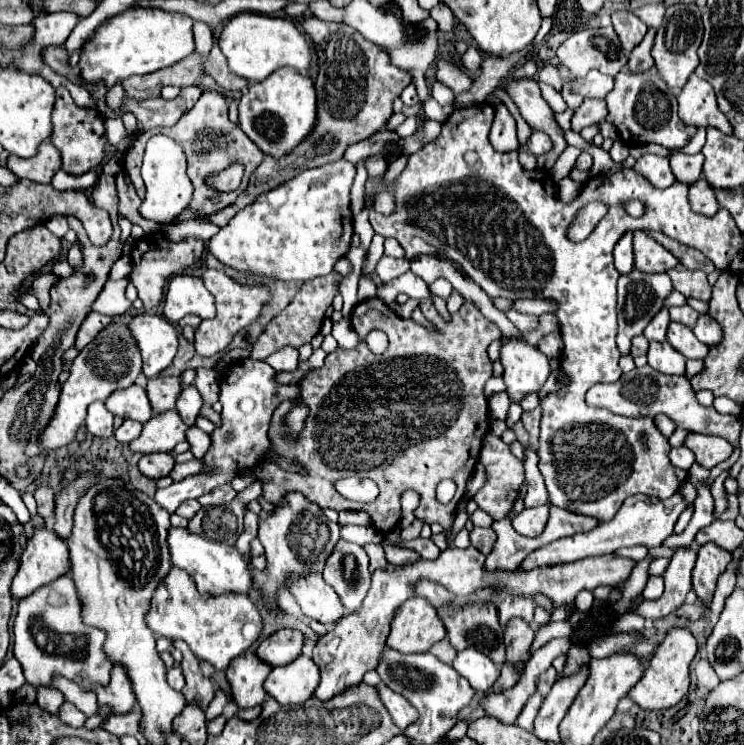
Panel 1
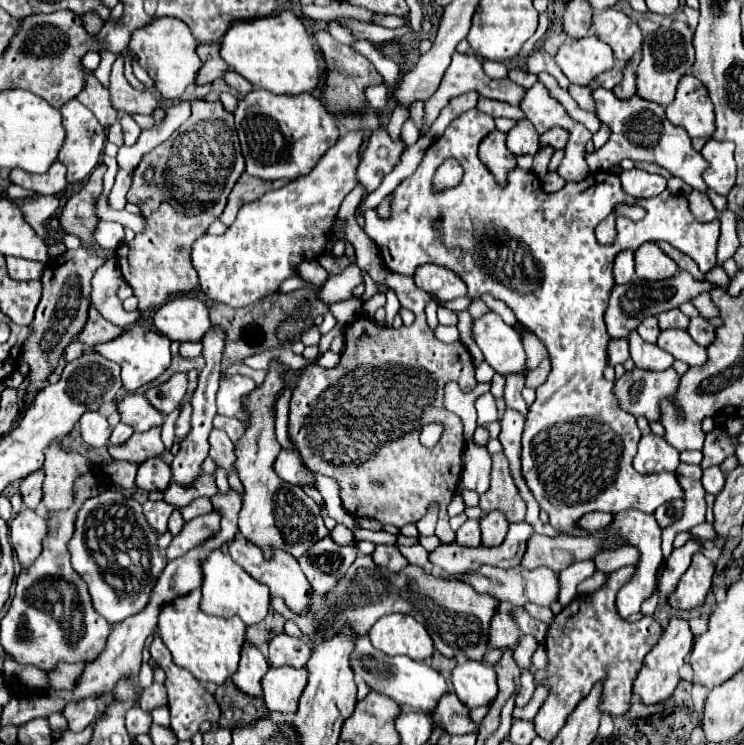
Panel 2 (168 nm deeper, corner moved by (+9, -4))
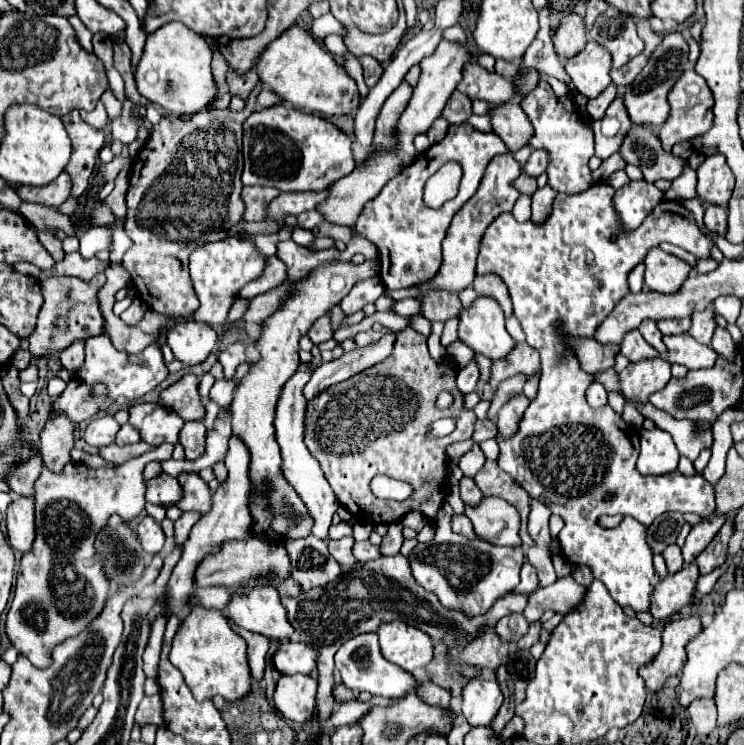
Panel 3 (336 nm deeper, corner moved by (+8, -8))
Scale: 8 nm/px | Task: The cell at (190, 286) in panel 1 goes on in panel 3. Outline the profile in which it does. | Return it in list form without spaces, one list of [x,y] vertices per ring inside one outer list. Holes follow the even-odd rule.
[[[180,318],[166,328],[166,342],[174,356],[186,366],[200,364],[216,348],[218,336],[212,326],[194,322],[194,318]]]

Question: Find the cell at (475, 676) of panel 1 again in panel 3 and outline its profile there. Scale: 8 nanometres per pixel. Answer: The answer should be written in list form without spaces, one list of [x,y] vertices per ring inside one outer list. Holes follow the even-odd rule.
[[[472,678],[462,690],[462,714],[470,726],[490,726],[502,704],[502,692],[496,680]]]

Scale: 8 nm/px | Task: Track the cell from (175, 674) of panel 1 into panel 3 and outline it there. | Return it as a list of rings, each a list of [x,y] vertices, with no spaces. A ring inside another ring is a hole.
[[[154,694],[154,696],[146,696],[142,702],[140,702],[140,708],[136,712],[136,724],[144,726],[144,724],[164,724],[164,718],[162,718],[164,710],[162,710],[162,696],[160,694]]]

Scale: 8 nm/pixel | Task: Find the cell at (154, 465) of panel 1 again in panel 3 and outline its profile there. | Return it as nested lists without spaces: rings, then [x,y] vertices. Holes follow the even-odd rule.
[[[166,472],[146,482],[146,502],[160,504],[160,506],[172,506],[180,498],[182,498],[182,488],[178,480]]]

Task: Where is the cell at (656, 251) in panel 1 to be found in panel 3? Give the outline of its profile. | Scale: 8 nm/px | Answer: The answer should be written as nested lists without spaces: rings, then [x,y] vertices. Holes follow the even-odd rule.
[[[660,248],[650,250],[644,258],[644,264],[646,264],[644,284],[650,290],[658,290],[662,294],[676,292],[692,270],[686,262],[678,260],[672,254],[666,254]]]

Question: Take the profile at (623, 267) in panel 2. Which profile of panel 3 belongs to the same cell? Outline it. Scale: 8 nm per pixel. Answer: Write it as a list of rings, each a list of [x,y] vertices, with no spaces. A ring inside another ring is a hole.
[[[638,264],[636,270],[630,270],[630,274],[628,274],[628,286],[630,286],[630,292],[642,290],[642,286],[644,286],[642,274],[644,274],[644,264]]]

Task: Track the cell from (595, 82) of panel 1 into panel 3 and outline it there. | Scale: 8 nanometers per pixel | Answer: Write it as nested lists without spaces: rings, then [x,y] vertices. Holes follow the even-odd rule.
[[[638,54],[634,60],[630,60],[626,66],[622,66],[622,68],[614,68],[612,72],[610,72],[610,76],[612,76],[612,80],[614,80],[614,84],[618,86],[618,88],[624,88],[624,86],[628,86],[640,72],[642,72],[642,68],[644,68],[644,64],[648,62],[648,58],[650,58],[650,54]]]

